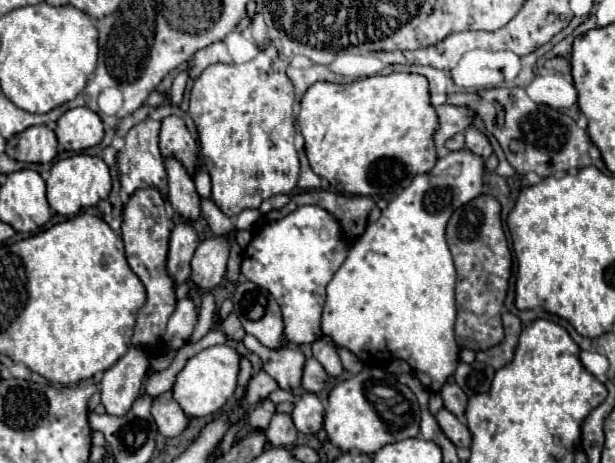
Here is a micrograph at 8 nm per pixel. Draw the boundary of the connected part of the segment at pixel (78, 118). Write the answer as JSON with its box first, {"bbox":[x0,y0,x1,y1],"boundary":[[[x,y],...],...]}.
{"bbox":[56,106,104,150],"boundary":[[[82,106],[70,108],[58,118],[56,138],[66,150],[84,150],[96,146],[104,136],[104,124],[100,116]]]}

